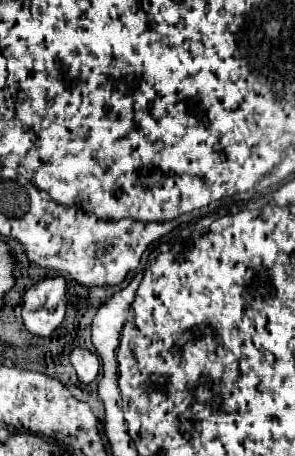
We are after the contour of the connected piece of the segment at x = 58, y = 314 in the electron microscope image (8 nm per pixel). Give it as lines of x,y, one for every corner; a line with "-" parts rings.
43,279
23,297
23,325
31,335
49,337
61,325
65,309
65,279

